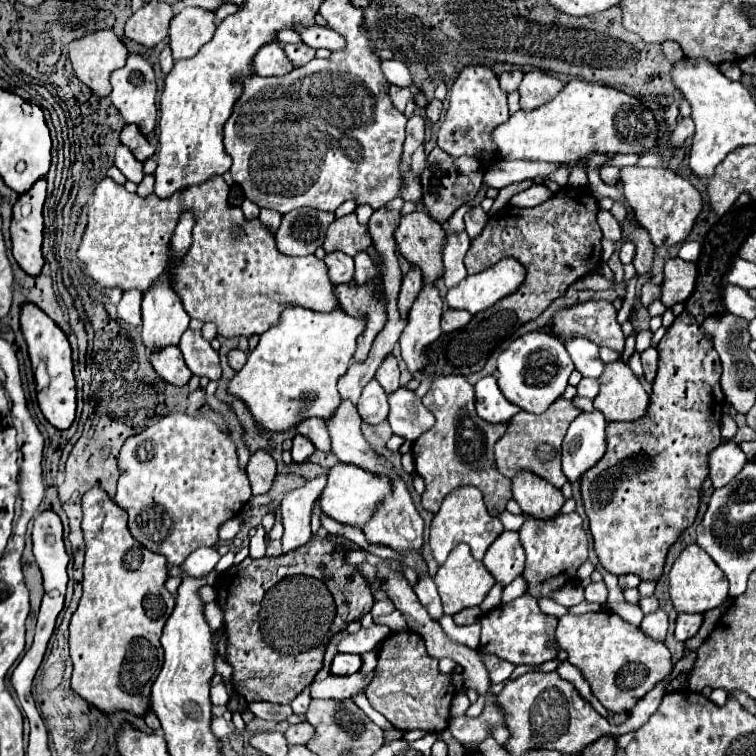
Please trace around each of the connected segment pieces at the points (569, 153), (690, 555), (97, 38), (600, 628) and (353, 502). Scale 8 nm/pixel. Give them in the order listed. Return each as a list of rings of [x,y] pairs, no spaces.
[[[573,78],[549,104],[545,104],[545,106],[541,106],[541,108],[537,108],[537,110],[529,110],[529,112],[527,112],[527,110],[517,110],[515,114],[511,114],[505,124],[501,124],[501,126],[497,126],[497,128],[493,130],[491,140],[497,144],[497,156],[499,156],[501,160],[517,160],[517,158],[521,158],[521,160],[539,160],[539,162],[555,162],[555,164],[559,164],[559,162],[569,162],[569,164],[571,164],[571,162],[575,162],[575,160],[579,160],[579,158],[585,158],[585,156],[597,154],[597,152],[609,152],[609,154],[627,154],[627,152],[631,152],[631,154],[641,154],[643,150],[651,150],[651,148],[655,146],[655,140],[657,140],[657,122],[655,122],[651,110],[649,110],[647,106],[643,106],[635,96],[629,96],[629,94],[619,92],[619,90],[613,90],[613,88],[605,88],[605,86],[601,86],[601,84],[591,84],[591,82]]]
[[[691,544],[681,550],[681,554],[677,556],[669,572],[669,596],[677,612],[689,612],[689,614],[701,612],[703,614],[711,608],[717,608],[727,598],[727,590],[729,590],[729,582],[725,574],[709,558],[709,554],[705,554],[705,550],[701,550],[697,544]]]
[[[99,30],[69,44],[69,60],[77,78],[99,96],[109,94],[109,76],[121,68],[127,48],[113,30]]]
[[[609,608],[581,616],[561,616],[557,624],[557,642],[559,648],[569,654],[567,660],[581,670],[583,678],[591,684],[593,694],[609,712],[631,712],[653,686],[673,672],[667,646],[651,640],[637,626],[625,622]]]
[[[337,464],[329,470],[327,476],[327,486],[321,494],[321,510],[331,516],[337,522],[343,524],[357,524],[363,526],[365,522],[371,520],[371,516],[375,514],[377,506],[381,504],[381,500],[385,500],[387,496],[393,494],[393,482],[387,476],[381,474],[373,474],[369,470],[363,470],[359,466],[353,464]]]

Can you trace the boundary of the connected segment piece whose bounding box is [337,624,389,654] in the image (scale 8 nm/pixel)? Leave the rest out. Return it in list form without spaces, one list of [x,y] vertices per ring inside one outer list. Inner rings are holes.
[[[371,626],[371,628],[361,628],[357,634],[349,634],[339,642],[339,652],[351,652],[351,654],[365,654],[375,648],[377,642],[381,642],[389,634],[387,626]]]

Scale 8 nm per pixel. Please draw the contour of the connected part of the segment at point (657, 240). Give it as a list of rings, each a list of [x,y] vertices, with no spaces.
[[[623,166],[621,180],[625,184],[625,198],[635,212],[637,222],[649,232],[651,242],[655,246],[673,246],[681,244],[689,238],[701,210],[703,198],[697,188],[691,186],[689,180],[679,174],[663,168],[639,168],[639,166]]]

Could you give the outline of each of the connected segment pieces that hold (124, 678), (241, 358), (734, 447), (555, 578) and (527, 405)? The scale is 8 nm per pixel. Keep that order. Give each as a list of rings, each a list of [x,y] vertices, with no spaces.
[[[93,486],[91,490],[87,490],[83,494],[83,534],[85,534],[85,578],[83,578],[83,596],[81,596],[81,602],[79,602],[79,608],[75,610],[73,618],[71,618],[71,626],[69,626],[69,648],[71,648],[71,660],[73,660],[73,676],[71,676],[71,688],[81,696],[85,698],[89,704],[97,706],[99,710],[111,714],[115,710],[127,710],[127,712],[133,712],[133,714],[139,714],[143,716],[147,706],[149,706],[149,686],[153,684],[153,680],[157,678],[159,670],[161,670],[161,662],[163,662],[163,654],[161,654],[161,644],[159,644],[159,638],[161,638],[161,630],[167,622],[167,618],[171,616],[173,608],[175,608],[175,598],[165,590],[165,580],[167,580],[167,562],[161,554],[155,554],[151,550],[145,550],[145,546],[141,546],[129,532],[127,528],[127,514],[125,514],[125,508],[117,506],[109,494],[101,488],[101,486]]]
[[[233,348],[233,350],[227,352],[227,362],[229,362],[229,366],[235,368],[235,370],[241,370],[243,364],[245,364],[245,360],[247,360],[247,356],[245,356],[245,352],[241,352],[239,348]]]
[[[721,442],[717,448],[709,452],[709,478],[713,480],[713,488],[721,488],[729,484],[747,462],[745,452],[737,442]]]
[[[577,512],[557,514],[547,520],[525,516],[523,526],[519,528],[521,544],[527,554],[527,566],[523,576],[531,586],[531,596],[547,596],[561,588],[563,584],[575,580],[575,570],[587,560],[587,534],[583,530],[583,520]]]
[[[539,328],[533,332],[527,332],[513,340],[507,350],[503,350],[497,358],[497,380],[499,388],[503,390],[505,398],[509,402],[517,404],[521,410],[541,414],[551,406],[565,390],[569,374],[575,370],[569,352],[563,344],[563,340],[553,334],[549,328]]]

